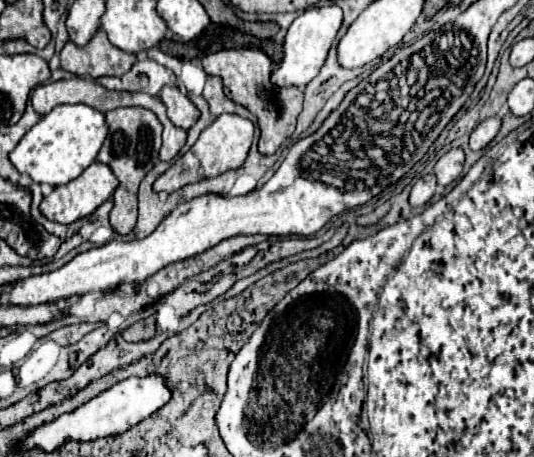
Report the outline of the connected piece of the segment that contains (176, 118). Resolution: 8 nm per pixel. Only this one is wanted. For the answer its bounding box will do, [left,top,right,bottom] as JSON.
[161,86,199,130]

